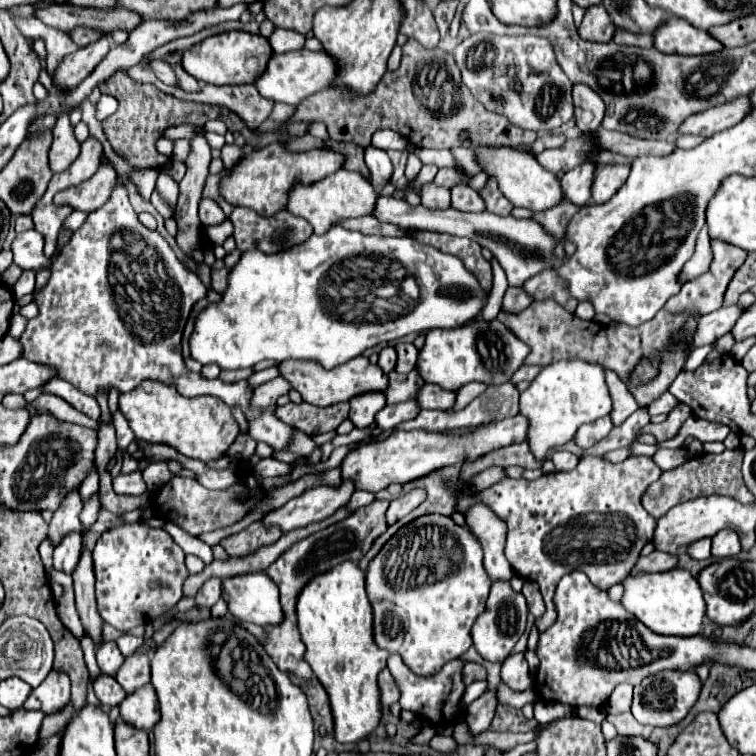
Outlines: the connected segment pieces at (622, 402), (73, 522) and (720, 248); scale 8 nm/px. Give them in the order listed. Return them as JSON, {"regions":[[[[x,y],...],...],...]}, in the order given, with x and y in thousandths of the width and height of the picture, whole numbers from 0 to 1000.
{"regions":[[[[802,489],[802,505],[804,505],[807,521],[812,529],[812,540],[807,545],[807,553],[810,553],[812,563],[820,563],[836,545],[844,542],[844,534],[841,534],[839,524],[831,519],[828,508],[820,505],[820,500],[810,489]]],[[[95,648],[87,653],[82,661],[79,672],[71,677],[71,685],[66,690],[66,704],[63,712],[77,720],[93,701],[108,701],[108,693],[103,690],[103,680],[108,675],[108,659],[103,648]]],[[[942,317],[942,347],[939,347],[937,360],[931,360],[923,368],[910,370],[907,376],[902,376],[899,386],[894,392],[889,392],[881,399],[878,407],[884,407],[886,413],[902,413],[907,407],[921,407],[929,415],[937,415],[937,413],[950,410],[955,405],[955,399],[958,399],[958,386],[960,386],[966,370],[971,368],[974,357],[984,349],[987,339],[989,339],[989,333],[981,331],[981,328],[976,328],[976,325],[968,325],[963,320],[955,320],[955,317]]]]}

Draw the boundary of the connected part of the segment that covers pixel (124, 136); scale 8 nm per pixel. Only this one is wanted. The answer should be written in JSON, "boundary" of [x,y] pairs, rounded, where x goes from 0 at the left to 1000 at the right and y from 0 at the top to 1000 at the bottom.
{"boundary":[[[153,95],[148,98],[140,108],[130,111],[135,124],[146,124],[156,132],[156,148],[151,153],[146,153],[143,159],[135,161],[138,167],[138,177],[143,183],[143,188],[148,190],[148,198],[156,201],[161,209],[167,209],[175,220],[183,222],[204,222],[204,225],[214,225],[217,214],[222,214],[222,209],[217,209],[209,198],[206,198],[206,185],[214,180],[214,175],[225,167],[235,167],[235,164],[257,164],[257,167],[270,167],[275,159],[286,159],[291,156],[304,175],[315,175],[323,180],[323,185],[339,196],[349,196],[357,188],[373,188],[370,177],[349,177],[344,183],[336,180],[336,175],[325,172],[325,167],[320,167],[320,159],[294,143],[294,140],[278,140],[278,138],[259,138],[259,135],[241,135],[230,127],[214,124],[206,114],[198,111],[185,111],[177,108],[167,95]]]}

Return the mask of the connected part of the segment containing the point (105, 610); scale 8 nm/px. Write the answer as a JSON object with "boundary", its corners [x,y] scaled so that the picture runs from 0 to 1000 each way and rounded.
{"boundary":[[[164,693],[140,701],[122,730],[127,794],[135,820],[159,836],[169,836],[228,807],[241,791],[241,772],[249,765],[243,735],[241,725],[214,698]]]}

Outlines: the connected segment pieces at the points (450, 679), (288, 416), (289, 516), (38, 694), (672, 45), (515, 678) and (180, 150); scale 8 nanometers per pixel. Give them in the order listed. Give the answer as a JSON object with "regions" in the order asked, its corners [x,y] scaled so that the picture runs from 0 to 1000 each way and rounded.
{"regions":[[[[516,865],[516,870],[513,870],[513,884],[521,892],[526,910],[532,915],[532,923],[529,923],[532,939],[550,942],[558,952],[569,955],[577,963],[585,958],[598,958],[603,952],[603,947],[608,947],[606,929],[616,913],[614,902],[611,902],[611,881],[614,878],[608,873],[598,873],[598,876],[587,878],[582,889],[563,897],[563,894],[553,894],[545,886],[540,886],[540,881],[532,876],[532,870],[526,865]]],[[[405,532],[399,534],[378,534],[365,540],[365,550],[389,566],[397,566],[407,577],[421,574],[421,571],[439,571],[460,553],[460,534],[450,532],[447,537],[431,537],[431,540],[418,540]]],[[[455,632],[447,646],[426,640],[413,648],[405,648],[402,653],[386,659],[381,667],[376,667],[368,675],[360,675],[349,683],[352,696],[368,693],[373,704],[384,704],[399,696],[407,696],[413,690],[423,690],[434,683],[439,683],[447,672],[458,669],[463,656],[468,653],[468,638]]],[[[69,886],[58,897],[58,902],[42,913],[37,926],[32,929],[32,937],[71,944],[82,939],[90,929],[93,929],[93,897],[85,889]]],[[[886,21],[878,32],[865,42],[865,63],[881,71],[939,71],[944,66],[955,66],[955,58],[942,50],[937,42],[918,37],[913,29]]],[[[677,865],[675,870],[669,870],[669,876],[664,878],[661,894],[664,894],[664,902],[683,915],[704,910],[704,899],[698,892],[698,878],[693,873],[693,865]]],[[[233,185],[233,188],[230,188],[230,204],[228,204],[228,212],[243,214],[249,204],[251,204],[251,188],[249,188],[249,185]]]]}

